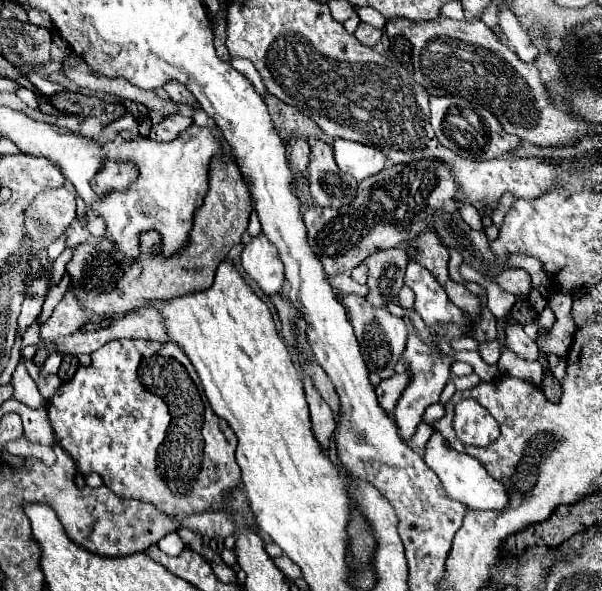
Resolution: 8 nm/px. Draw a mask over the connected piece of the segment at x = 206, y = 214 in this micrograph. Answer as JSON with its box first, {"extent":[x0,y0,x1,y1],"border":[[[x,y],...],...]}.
{"extent":[67,153,253,313],"border":[[[231,153],[213,157],[209,167],[209,191],[205,203],[195,213],[195,223],[191,229],[189,245],[175,257],[157,259],[151,247],[159,243],[157,233],[145,233],[141,237],[141,257],[137,263],[127,263],[117,249],[103,241],[87,241],[75,247],[73,259],[67,265],[67,273],[73,283],[71,289],[87,309],[95,313],[127,313],[151,301],[165,301],[193,291],[203,291],[213,283],[219,263],[227,257],[233,245],[241,243],[243,233],[247,231],[249,217],[253,211],[253,197],[249,181],[243,177],[237,159]]]}

